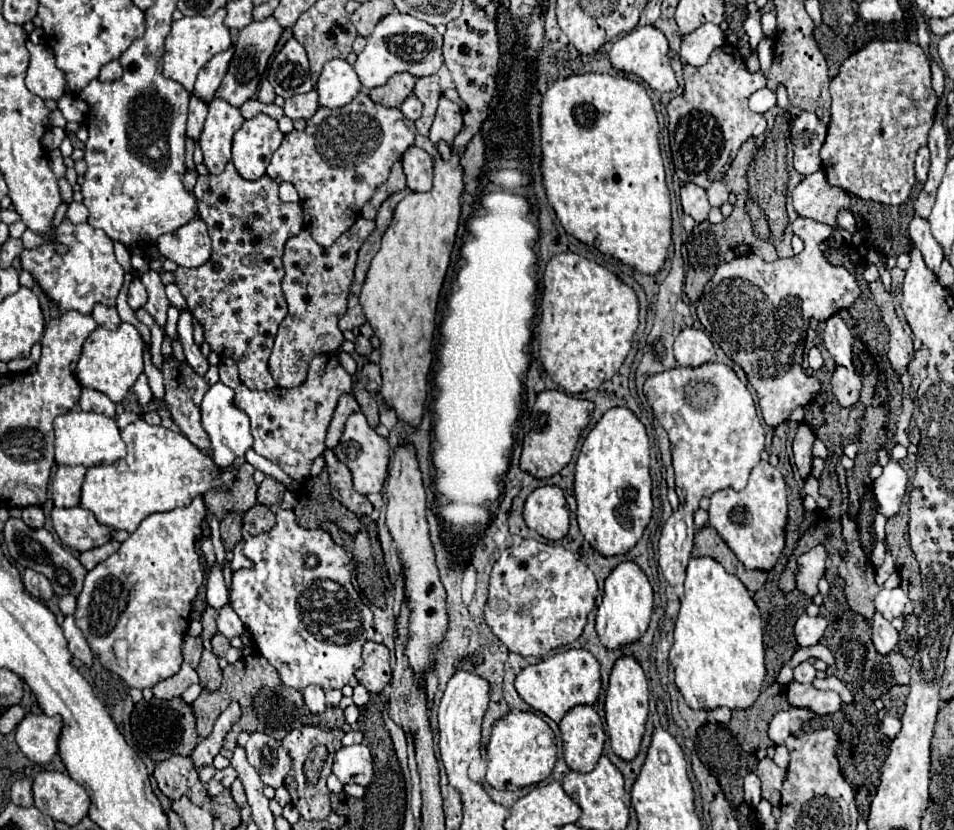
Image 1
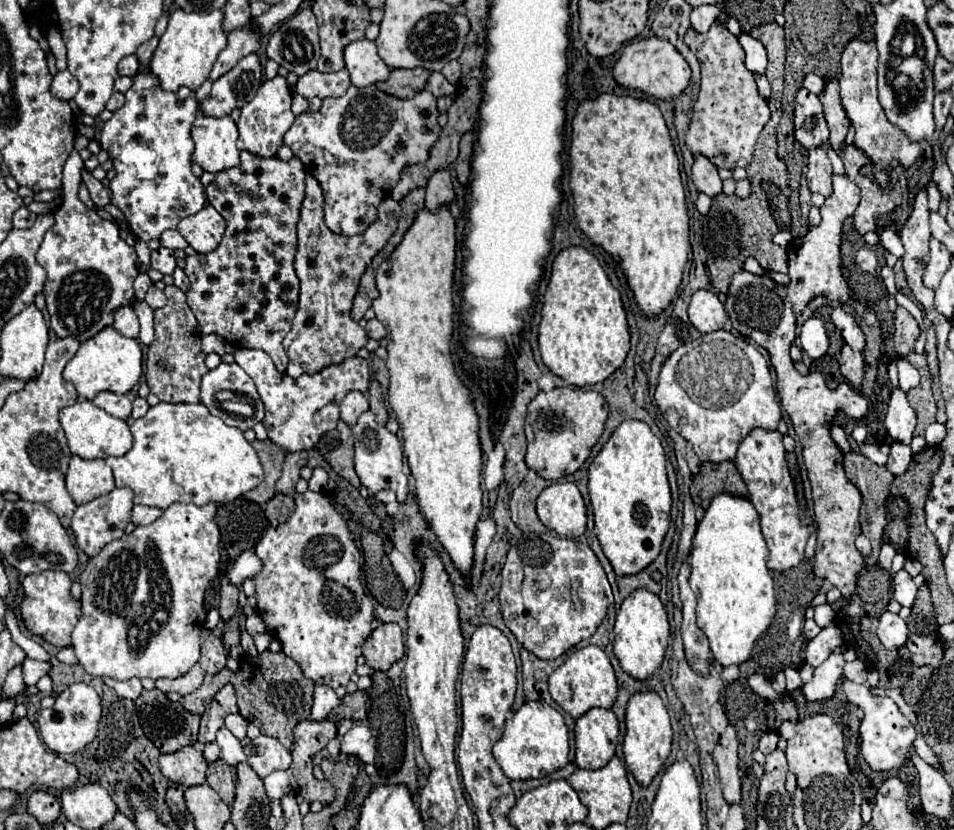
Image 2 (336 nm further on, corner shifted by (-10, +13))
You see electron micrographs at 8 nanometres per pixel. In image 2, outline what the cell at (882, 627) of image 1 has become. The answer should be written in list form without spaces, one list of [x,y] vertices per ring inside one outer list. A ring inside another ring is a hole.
[[[884,611],[882,613],[880,625],[878,625],[876,633],[878,633],[878,639],[882,641],[882,645],[886,649],[902,647],[906,643],[906,639],[908,639],[906,621],[900,619],[896,613],[890,613],[890,611]]]

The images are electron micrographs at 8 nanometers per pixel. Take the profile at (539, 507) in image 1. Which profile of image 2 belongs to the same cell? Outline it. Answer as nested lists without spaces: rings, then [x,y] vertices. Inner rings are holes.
[[[574,483],[548,485],[536,501],[536,511],[540,521],[560,537],[576,539],[586,533],[586,505]]]

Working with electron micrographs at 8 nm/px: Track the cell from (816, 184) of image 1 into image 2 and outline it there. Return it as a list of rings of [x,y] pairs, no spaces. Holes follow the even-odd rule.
[[[822,147],[810,149],[808,151],[808,173],[806,173],[810,191],[830,197],[830,193],[832,193],[832,179],[830,177],[832,177],[832,165],[830,165],[826,151]]]

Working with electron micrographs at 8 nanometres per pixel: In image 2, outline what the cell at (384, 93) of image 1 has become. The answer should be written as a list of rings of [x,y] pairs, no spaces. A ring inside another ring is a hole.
[[[394,69],[388,81],[376,83],[376,87],[398,99],[410,99],[426,87],[430,71],[426,69]]]

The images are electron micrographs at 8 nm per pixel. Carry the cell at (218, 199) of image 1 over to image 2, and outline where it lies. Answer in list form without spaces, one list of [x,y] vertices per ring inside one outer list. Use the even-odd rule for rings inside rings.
[[[248,151],[240,153],[242,163],[238,167],[220,171],[216,179],[206,187],[208,203],[226,219],[224,237],[212,253],[186,257],[186,277],[190,279],[190,289],[186,291],[188,307],[198,319],[200,331],[204,335],[214,333],[224,337],[234,347],[262,349],[270,355],[280,373],[286,371],[288,357],[282,347],[282,339],[292,327],[294,313],[298,309],[298,277],[294,273],[296,255],[296,225],[300,217],[300,205],[304,199],[304,177],[306,169],[300,159],[280,161],[278,157],[262,159]]]

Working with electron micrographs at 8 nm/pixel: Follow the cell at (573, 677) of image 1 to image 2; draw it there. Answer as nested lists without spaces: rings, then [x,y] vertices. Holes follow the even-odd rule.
[[[586,645],[578,651],[574,651],[564,665],[560,665],[552,675],[550,675],[550,695],[552,699],[574,719],[582,717],[588,709],[594,707],[604,707],[612,709],[616,695],[618,695],[618,685],[614,677],[614,669],[608,661],[608,655],[596,647],[596,645]]]

